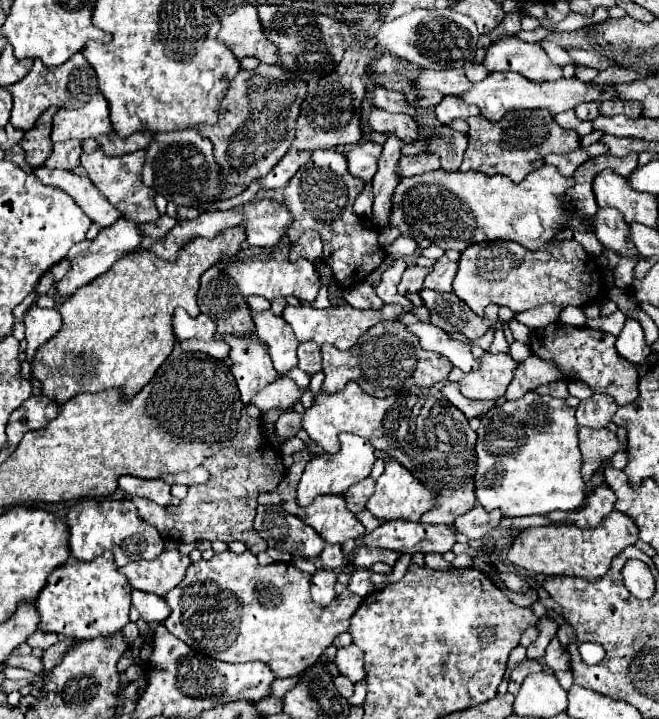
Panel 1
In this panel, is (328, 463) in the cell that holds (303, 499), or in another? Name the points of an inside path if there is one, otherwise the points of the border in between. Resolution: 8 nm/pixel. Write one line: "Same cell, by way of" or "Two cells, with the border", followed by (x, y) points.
Same cell, by way of (314, 482)

